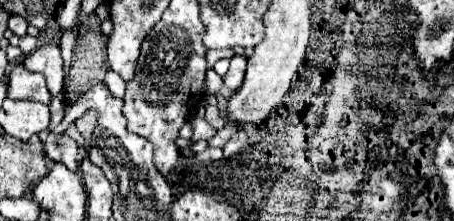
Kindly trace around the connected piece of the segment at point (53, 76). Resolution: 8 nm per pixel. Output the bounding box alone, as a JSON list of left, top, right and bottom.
[22,45,64,95]

